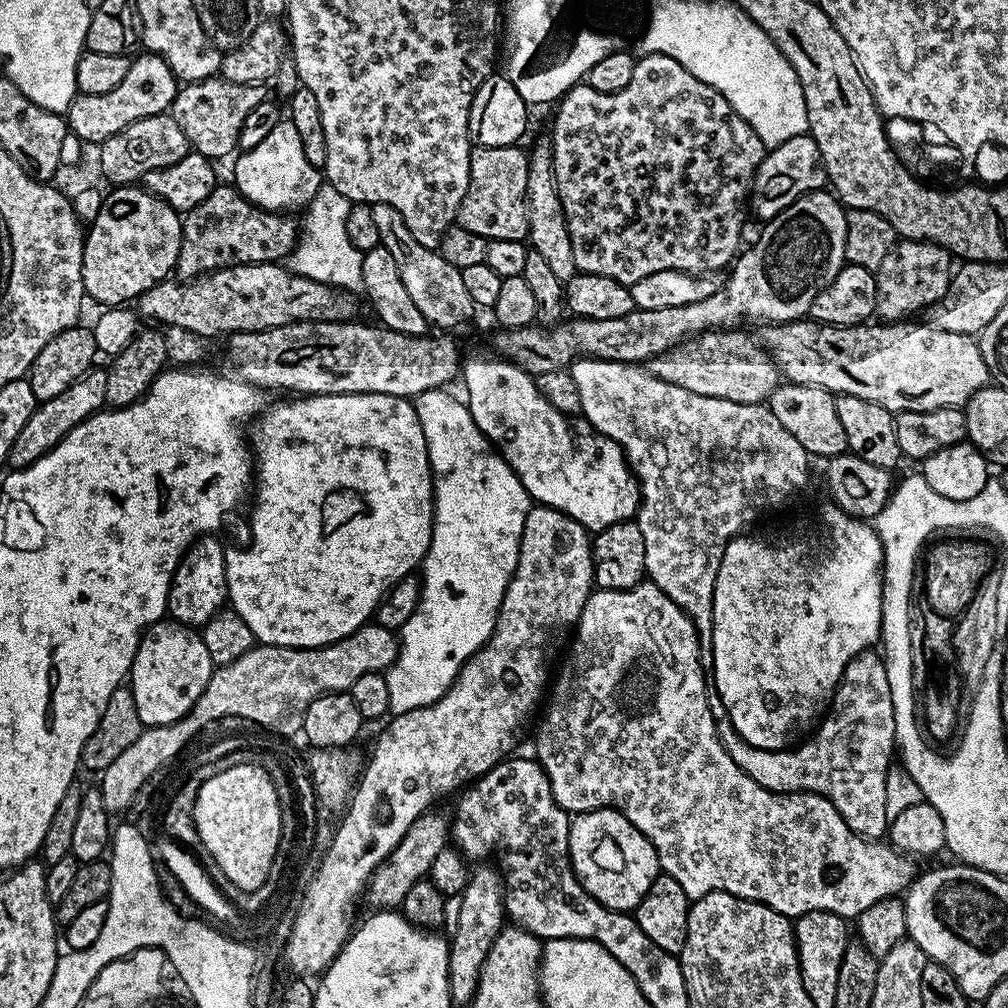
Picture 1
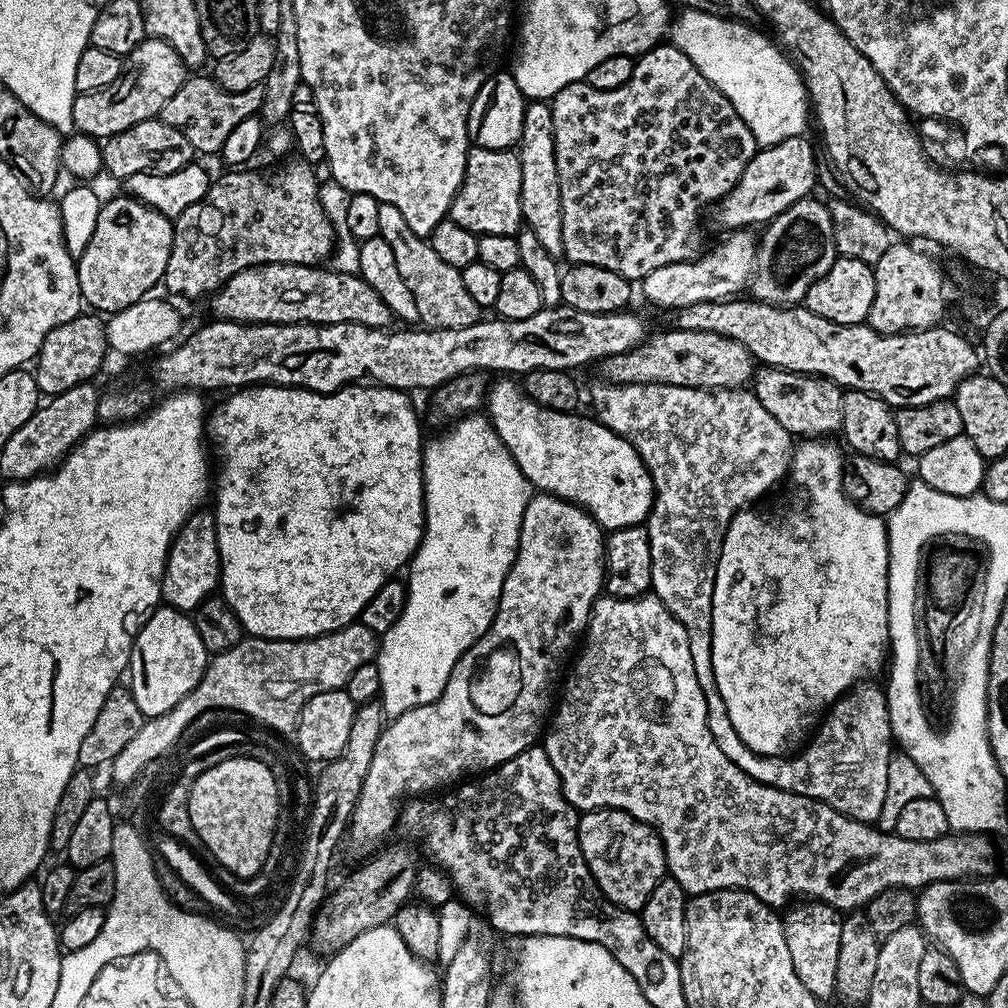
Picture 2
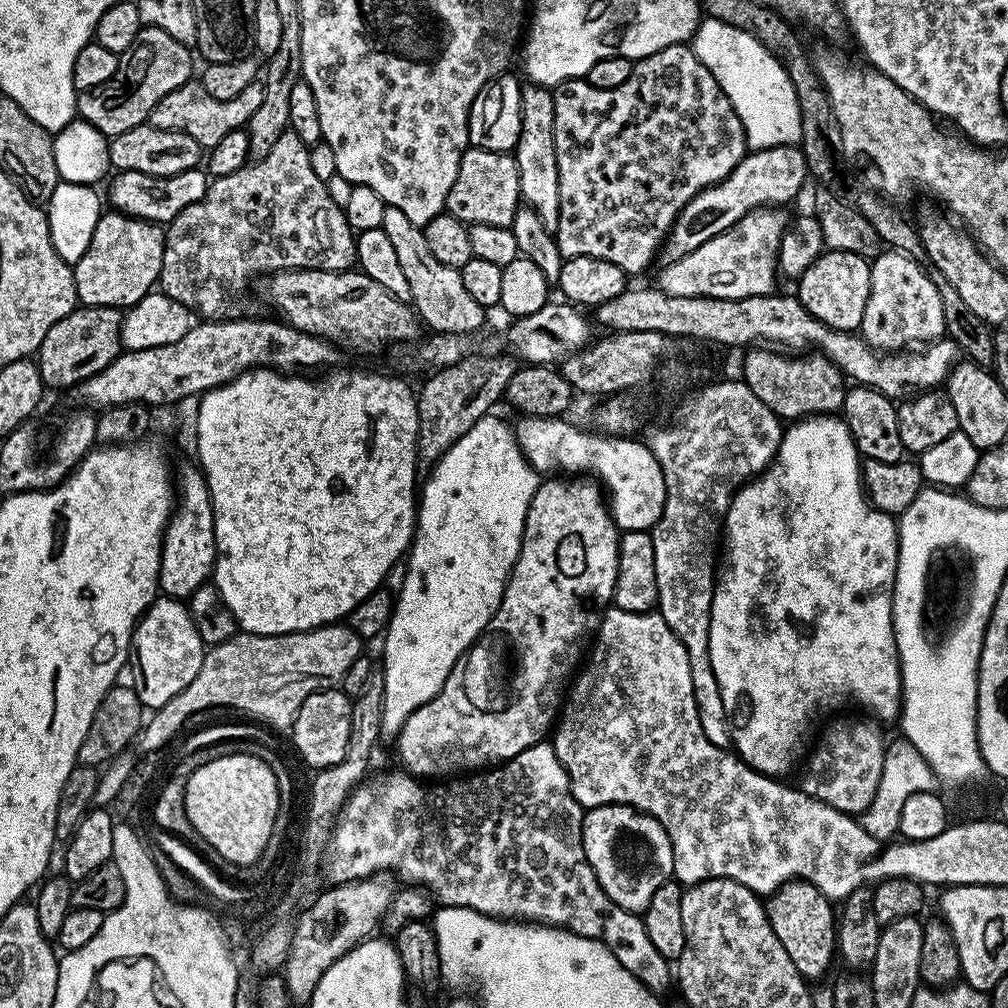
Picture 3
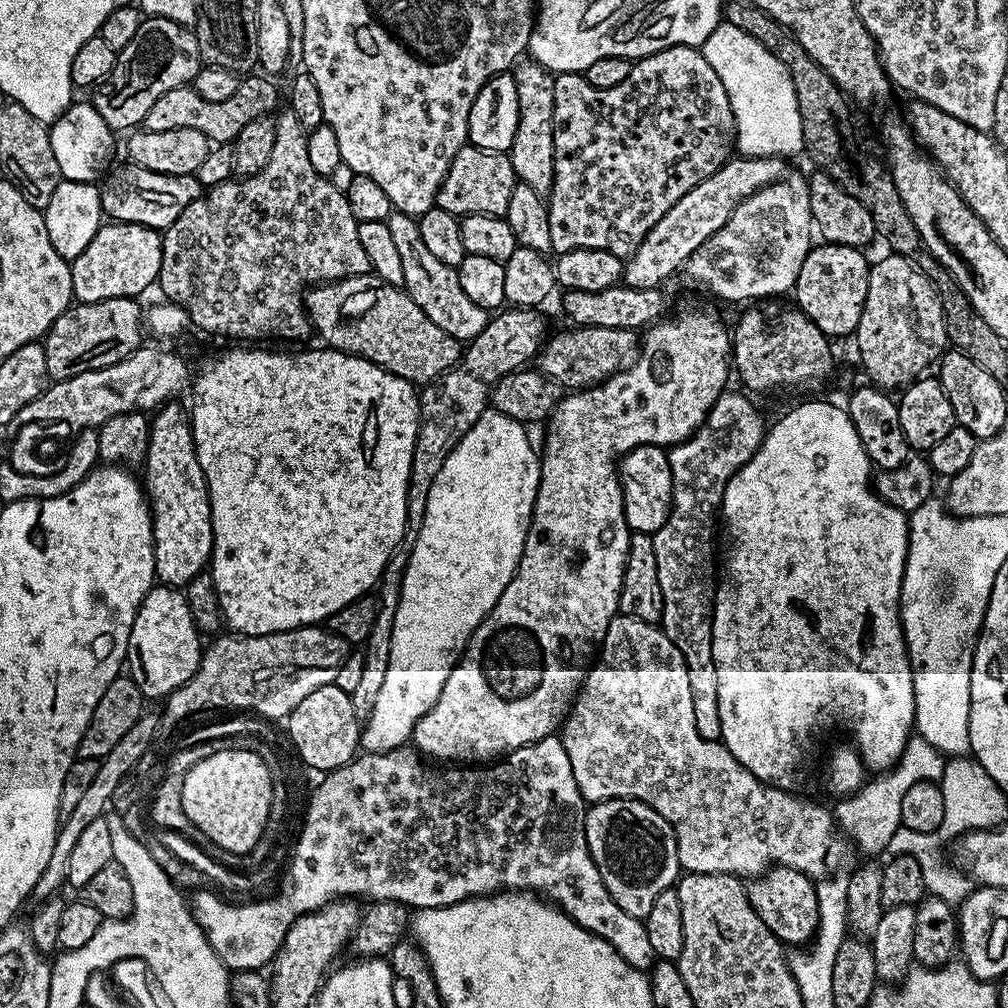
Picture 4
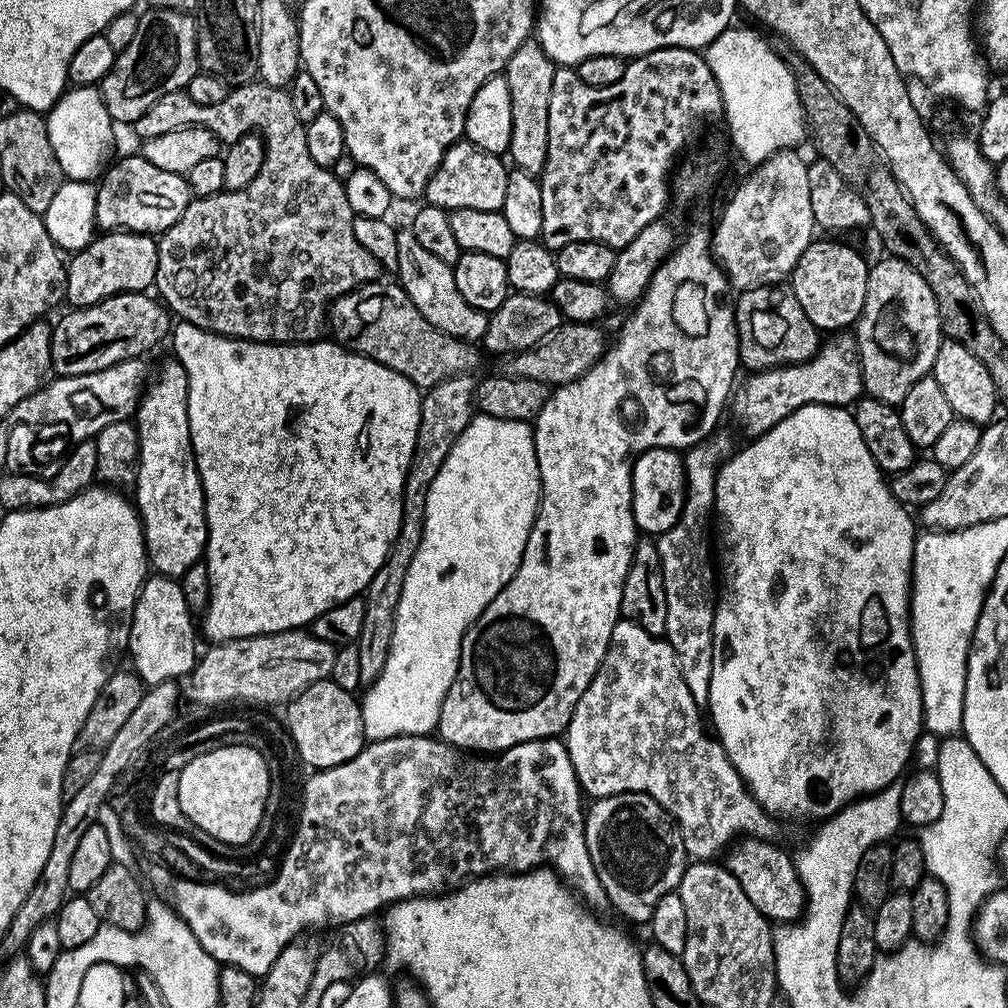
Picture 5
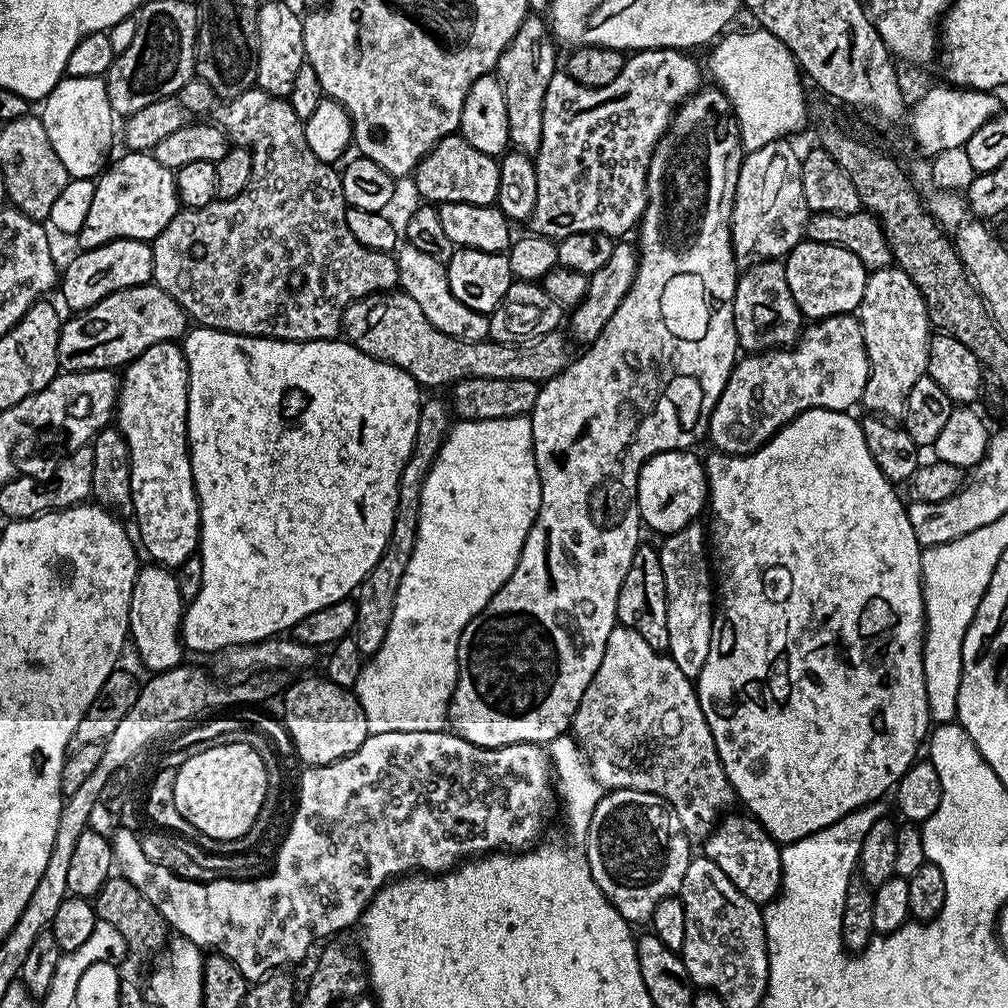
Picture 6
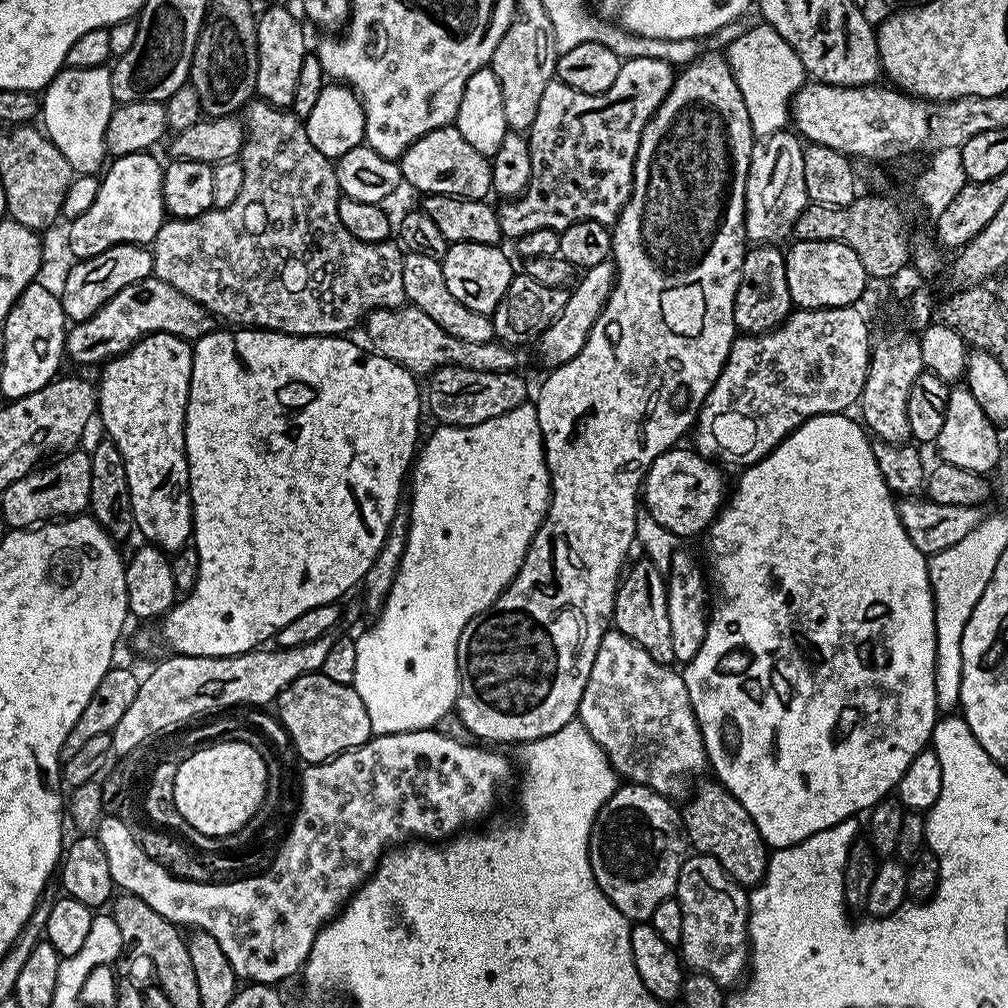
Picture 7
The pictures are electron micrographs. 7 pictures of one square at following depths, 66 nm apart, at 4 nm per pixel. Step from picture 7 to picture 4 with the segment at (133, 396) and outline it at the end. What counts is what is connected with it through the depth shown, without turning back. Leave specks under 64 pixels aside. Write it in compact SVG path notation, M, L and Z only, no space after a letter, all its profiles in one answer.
M169 402L151 417L148 458L143 469L145 472L142 480L146 485L146 499L152 513L152 545L156 579L161 585L183 589L199 572L209 567L212 559L212 511L208 501L206 478L202 474L202 466L198 462L196 447L192 441L190 416L177 404Z

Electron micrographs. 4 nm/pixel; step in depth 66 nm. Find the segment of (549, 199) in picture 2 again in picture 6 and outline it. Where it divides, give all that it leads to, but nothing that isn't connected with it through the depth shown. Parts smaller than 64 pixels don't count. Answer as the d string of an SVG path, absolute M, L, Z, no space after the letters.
M530 14L524 19L522 26L518 26L518 34L514 34L494 69L494 75L502 86L502 98L506 98L509 145L515 151L524 152L530 157L535 157L542 142L542 110L546 86L550 86L550 78L558 71L557 45L545 17L543 20L540 16L543 15Z

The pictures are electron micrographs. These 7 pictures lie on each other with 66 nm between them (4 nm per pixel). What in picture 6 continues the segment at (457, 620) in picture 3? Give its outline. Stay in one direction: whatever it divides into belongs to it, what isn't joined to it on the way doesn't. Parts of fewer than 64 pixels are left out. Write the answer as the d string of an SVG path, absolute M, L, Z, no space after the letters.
M528 416L498 418L497 420L460 420L449 427L448 434L444 438L444 445L438 450L436 460L422 486L418 542L414 546L414 554L410 554L406 574L402 574L402 586L398 586L398 598L394 602L394 618L390 618L390 630L386 630L386 642L382 642L379 650L365 663L354 689L354 695L360 701L362 710L366 714L366 726L369 733L445 731L448 720L448 701L452 699L452 691L456 688L456 659L458 658L460 631L488 605L490 598L494 598L494 594L507 582L510 574L514 574L518 566L518 558L522 554L522 546L526 542L526 534L530 534L530 526L534 526L536 521L541 498L538 466L532 445L532 421Z

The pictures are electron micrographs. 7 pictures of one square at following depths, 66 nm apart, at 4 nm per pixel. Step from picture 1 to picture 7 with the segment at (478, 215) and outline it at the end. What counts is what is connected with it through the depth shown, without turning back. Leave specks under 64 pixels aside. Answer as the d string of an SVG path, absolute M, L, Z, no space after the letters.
M454 126L430 130L430 134L422 134L418 142L414 142L401 154L398 163L403 183L417 188L420 194L442 194L443 196L461 196L467 200L483 200L492 192L491 159L478 154L478 150L474 150L474 146L470 146L470 142L466 142L466 138L462 138L462 134L458 134Z

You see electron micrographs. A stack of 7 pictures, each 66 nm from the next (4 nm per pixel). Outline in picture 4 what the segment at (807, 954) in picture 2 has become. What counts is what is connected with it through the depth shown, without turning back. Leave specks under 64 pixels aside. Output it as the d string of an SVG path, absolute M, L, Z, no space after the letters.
M777 866L769 868L760 876L751 877L746 887L750 906L754 906L754 914L766 922L766 930L774 933L785 946L804 946L816 935L816 928L820 924L816 885L817 881L804 872Z

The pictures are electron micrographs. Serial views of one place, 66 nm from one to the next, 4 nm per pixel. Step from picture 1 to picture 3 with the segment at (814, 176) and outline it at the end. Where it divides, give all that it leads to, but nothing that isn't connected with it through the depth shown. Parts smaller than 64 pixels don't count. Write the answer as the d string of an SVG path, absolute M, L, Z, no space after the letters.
M787 144L786 146L758 148L749 151L742 158L742 162L738 162L738 166L734 171L726 178L722 178L720 184L716 184L712 188L702 189L701 192L676 215L676 220L672 224L672 230L667 233L666 243L662 248L662 256L665 256L663 259L671 262L682 258L687 252L698 250L698 246L702 246L702 242L706 242L710 238L722 234L730 226L734 226L734 222L738 222L756 208L788 205L787 203L803 190L804 179L809 179L809 176L810 173L806 166L804 151L800 149L799 146Z

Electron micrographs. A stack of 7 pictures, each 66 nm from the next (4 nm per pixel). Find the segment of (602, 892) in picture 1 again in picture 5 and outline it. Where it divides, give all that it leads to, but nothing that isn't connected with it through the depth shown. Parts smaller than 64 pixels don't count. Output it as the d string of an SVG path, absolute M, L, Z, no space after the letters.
M646 794L601 796L593 804L584 817L584 833L602 890L606 890L613 909L616 907L626 919L640 926L647 925L658 898L679 889L686 867L680 832L668 811Z

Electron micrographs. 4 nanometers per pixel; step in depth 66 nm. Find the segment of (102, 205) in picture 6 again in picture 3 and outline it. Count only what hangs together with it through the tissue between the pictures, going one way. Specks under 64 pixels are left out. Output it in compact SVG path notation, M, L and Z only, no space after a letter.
M199 167L191 168L182 174L174 174L173 176L151 176L150 174L138 174L137 172L116 172L111 177L111 180L112 185L108 188L108 198L106 194L106 200L108 204L109 202L112 203L109 205L115 211L122 212L125 216L135 216L138 220L150 220L161 226L167 225L179 212L186 210L186 206L201 200L208 192L210 183L209 177Z

